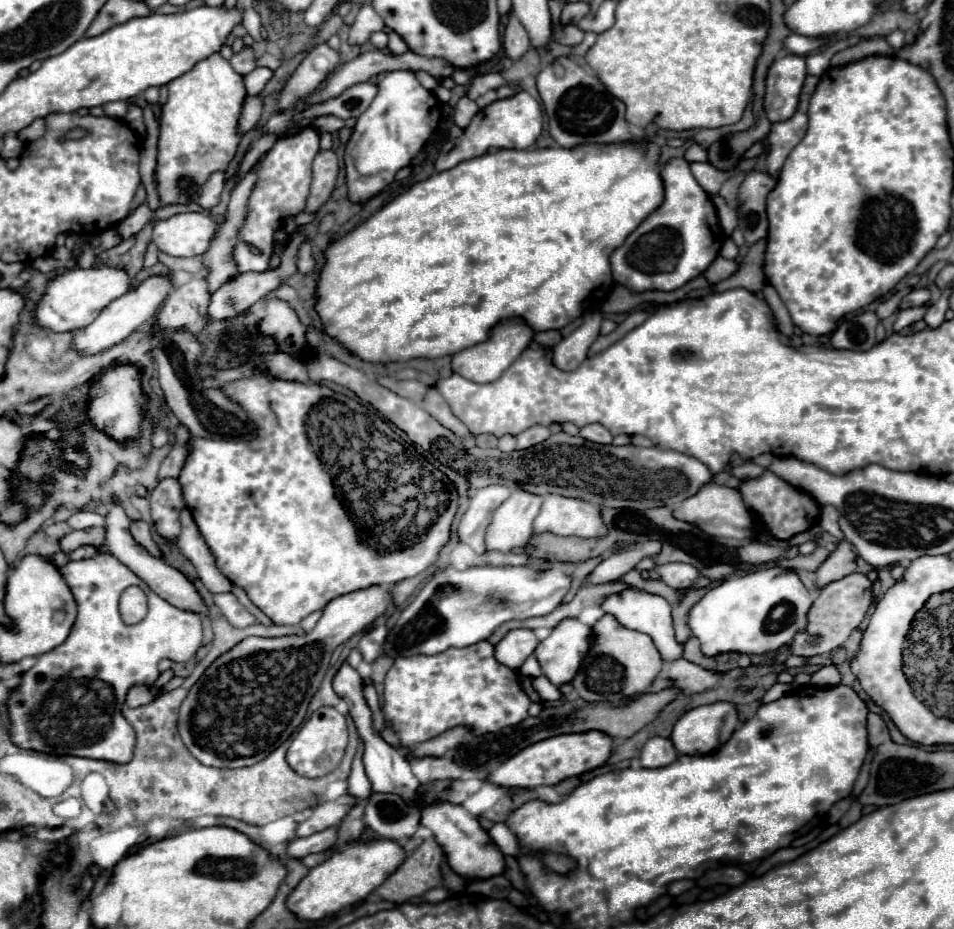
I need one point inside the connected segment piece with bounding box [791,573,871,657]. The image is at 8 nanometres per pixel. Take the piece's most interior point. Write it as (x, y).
(841, 606)

